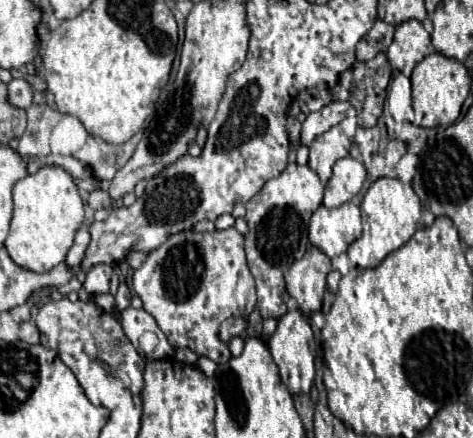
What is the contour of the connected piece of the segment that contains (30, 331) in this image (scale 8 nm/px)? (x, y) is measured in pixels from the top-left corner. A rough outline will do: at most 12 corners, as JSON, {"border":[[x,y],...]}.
{"border":[[31,321],[19,325],[19,339],[39,343],[39,329]]}

